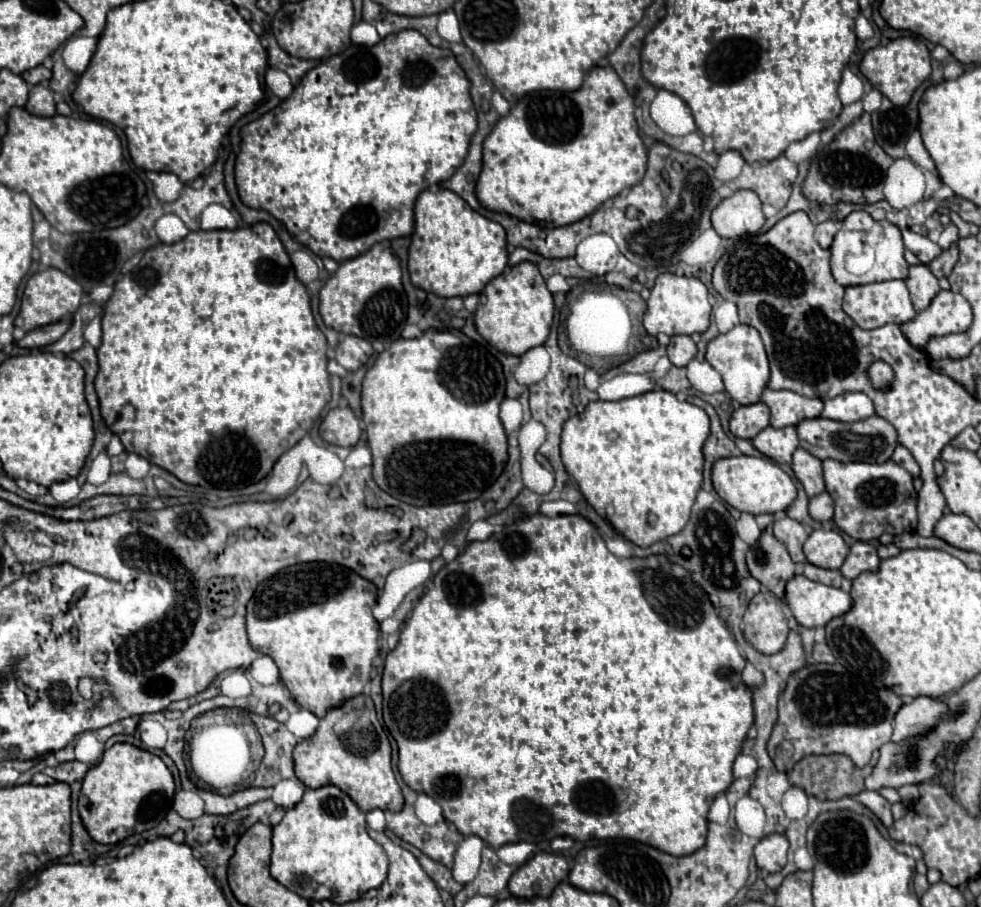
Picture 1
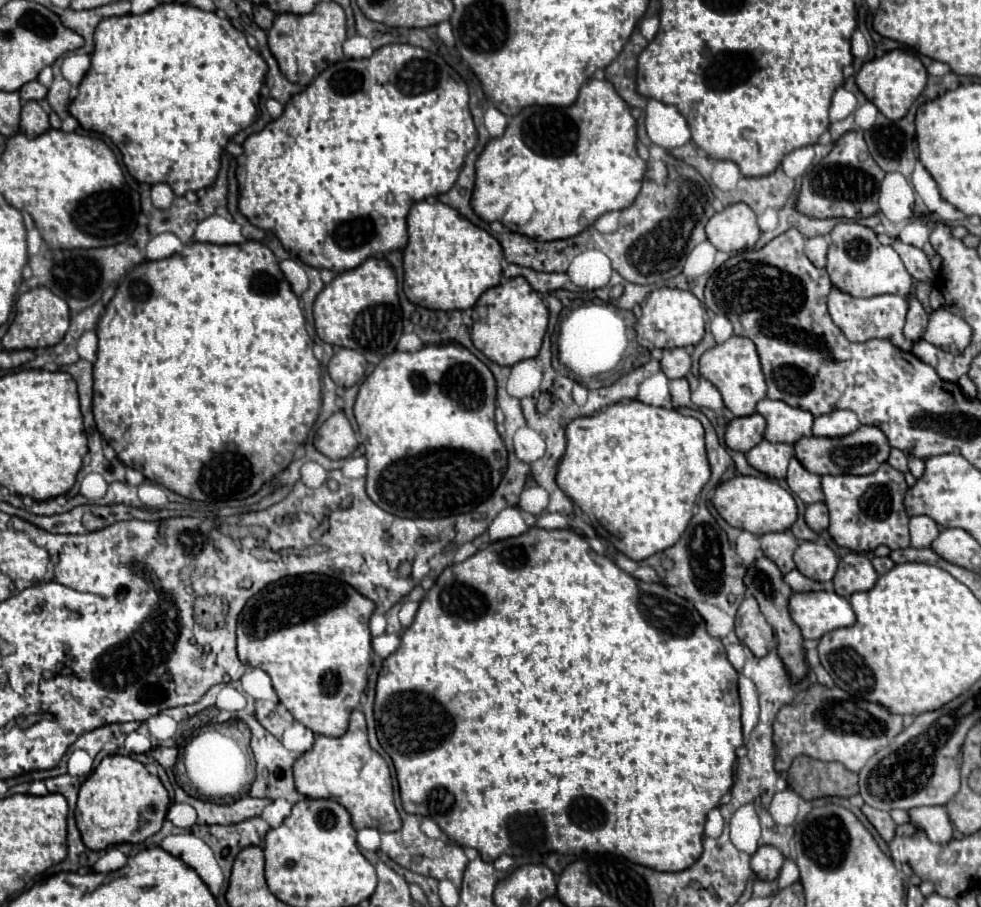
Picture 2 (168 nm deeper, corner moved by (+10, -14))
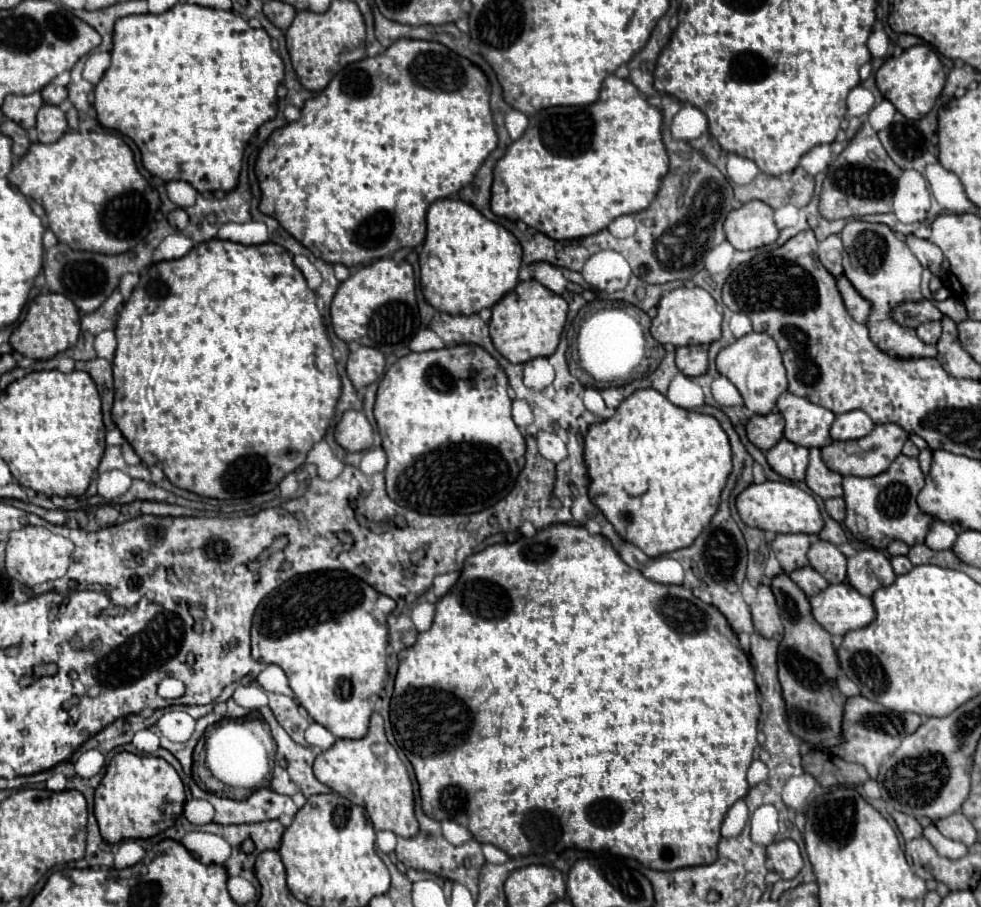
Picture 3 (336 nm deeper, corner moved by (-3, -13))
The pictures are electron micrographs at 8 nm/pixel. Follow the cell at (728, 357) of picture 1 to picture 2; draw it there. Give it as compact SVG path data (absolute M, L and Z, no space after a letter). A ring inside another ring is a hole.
M732 336L724 344L716 344L714 348L706 350L700 358L700 374L718 388L726 408L734 416L754 414L756 404L766 396L766 380L760 368L756 346L752 340L742 336Z

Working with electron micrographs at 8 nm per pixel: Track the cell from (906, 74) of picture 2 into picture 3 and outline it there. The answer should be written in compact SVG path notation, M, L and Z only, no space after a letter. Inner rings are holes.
M915 45L903 51L899 57L889 57L877 69L875 83L883 97L889 99L901 115L905 115L907 119L919 119L931 111L935 99L943 91L945 73L937 53L929 45Z

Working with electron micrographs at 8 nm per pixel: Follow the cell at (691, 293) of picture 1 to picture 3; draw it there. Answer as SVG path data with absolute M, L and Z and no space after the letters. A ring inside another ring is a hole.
M677 287L665 293L657 305L657 317L651 323L651 335L661 343L681 345L709 345L721 337L721 313L717 311L715 299L701 287L687 289Z

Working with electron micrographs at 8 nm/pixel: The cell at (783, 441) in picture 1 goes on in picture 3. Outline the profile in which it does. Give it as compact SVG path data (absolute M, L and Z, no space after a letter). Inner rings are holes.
M781 439L775 447L771 447L765 457L769 467L779 473L781 477L797 483L805 479L805 469L807 469L807 455L809 449L795 445L787 439Z

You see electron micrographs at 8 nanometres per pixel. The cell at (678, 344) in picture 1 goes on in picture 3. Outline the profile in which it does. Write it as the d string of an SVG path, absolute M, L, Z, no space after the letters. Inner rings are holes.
M701 345L679 347L675 353L675 363L683 375L699 377L707 371L707 351Z

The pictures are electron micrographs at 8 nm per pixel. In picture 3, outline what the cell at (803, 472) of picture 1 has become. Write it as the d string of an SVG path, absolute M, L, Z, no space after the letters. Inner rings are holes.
M819 449L809 451L809 467L807 467L805 483L815 495L819 495L821 499L841 497L843 495L841 479L843 477L839 473L825 467L825 463L821 461L821 451Z

